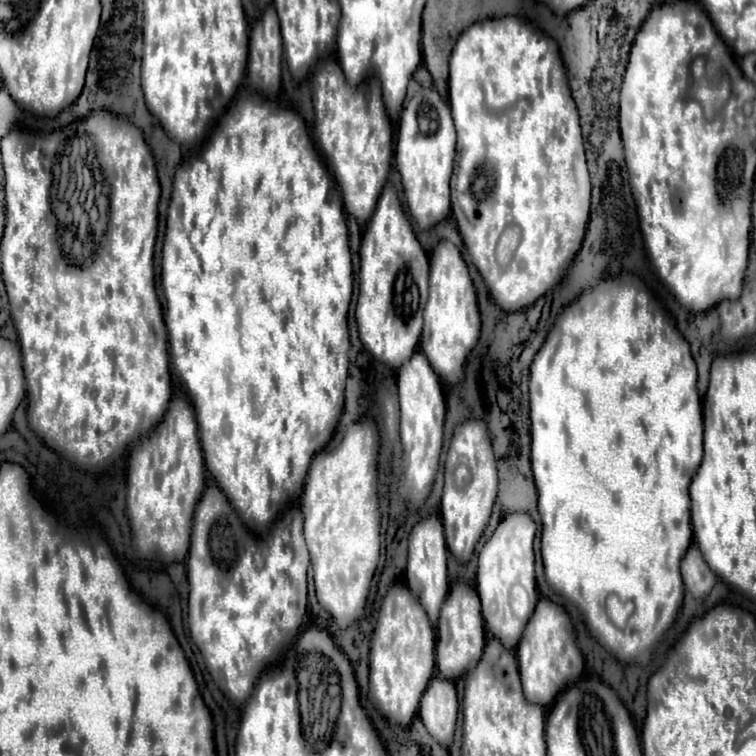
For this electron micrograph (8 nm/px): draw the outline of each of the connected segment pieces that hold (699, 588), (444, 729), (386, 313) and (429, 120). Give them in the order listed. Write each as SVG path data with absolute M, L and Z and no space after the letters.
M692 544L688 548L688 552L682 558L680 564L682 570L682 580L684 580L684 588L696 598L706 598L714 586L714 572L710 570L710 566L706 564L706 560L702 558L702 552L696 544Z
M440 674L432 676L428 688L424 690L424 696L420 700L418 714L428 728L428 732L442 744L450 746L458 716L458 700L456 700L456 688L450 680L442 678Z
M386 182L378 198L376 210L364 228L358 278L360 278L360 294L358 294L358 306L356 306L356 322L358 322L360 340L376 360L384 362L390 368L400 368L418 348L418 340L422 332L422 312L428 300L428 254L422 250L420 242L416 240L412 232L412 224L402 210L402 202L392 182Z
M422 86L402 112L398 142L396 142L396 168L402 176L405 205L420 228L432 228L450 212L450 176L454 162L456 128L452 110L442 100L434 86Z

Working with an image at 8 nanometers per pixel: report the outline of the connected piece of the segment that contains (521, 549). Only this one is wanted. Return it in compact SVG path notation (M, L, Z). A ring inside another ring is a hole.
M508 514L498 522L492 536L486 540L476 574L476 592L482 602L482 614L486 630L500 638L504 646L516 648L524 626L528 624L532 610L536 608L536 578L534 578L534 550L532 542L536 536L536 524L528 514Z

